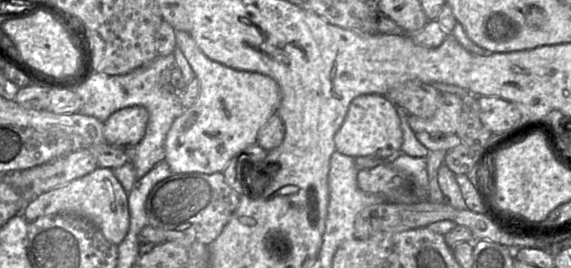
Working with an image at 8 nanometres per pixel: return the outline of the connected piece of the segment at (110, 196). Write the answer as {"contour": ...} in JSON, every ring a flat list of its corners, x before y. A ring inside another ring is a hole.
{"contour":[[98,167,81,178,39,195,24,208,21,215,31,222,42,216,59,213,87,219,101,231,108,242,119,245,129,229,128,193,111,169]]}

